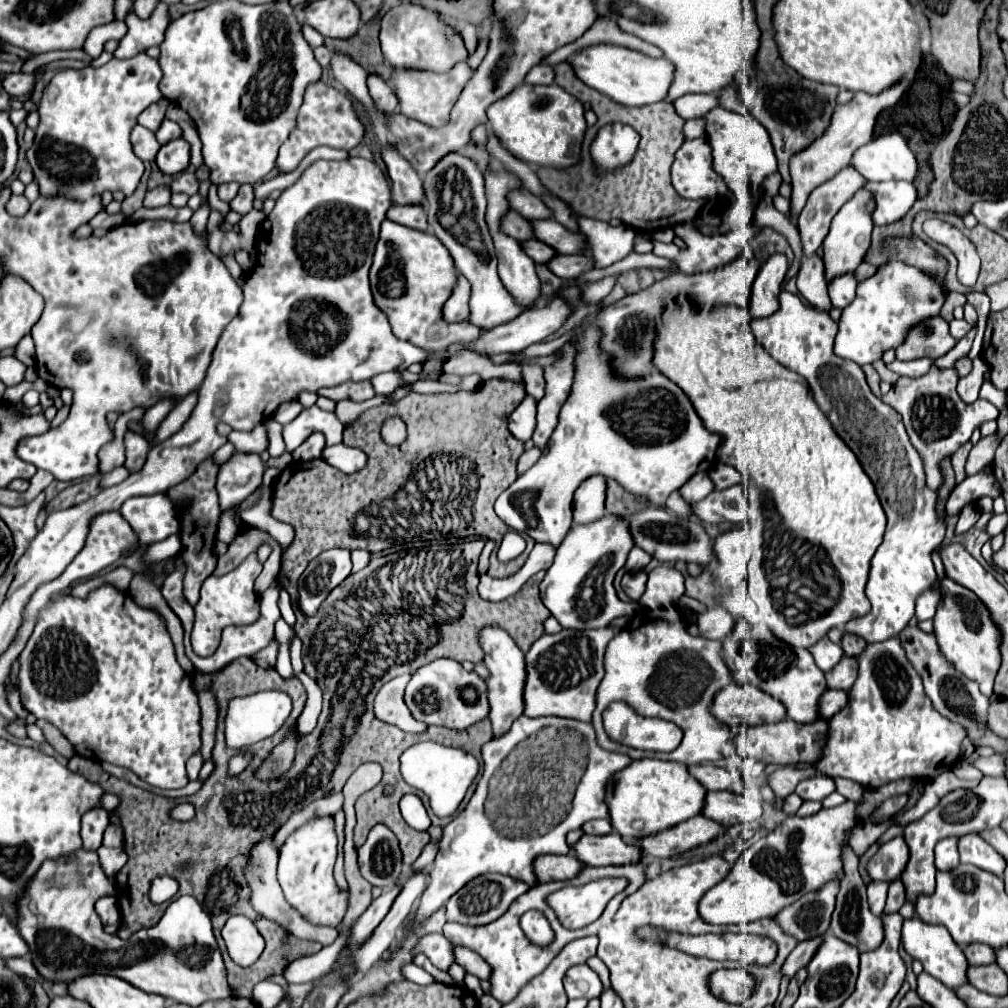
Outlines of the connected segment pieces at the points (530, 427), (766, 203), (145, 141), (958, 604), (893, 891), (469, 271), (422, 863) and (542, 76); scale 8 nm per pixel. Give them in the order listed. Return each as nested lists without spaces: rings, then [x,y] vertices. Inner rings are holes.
[[[525,396],[525,400],[509,416],[509,430],[521,442],[529,440],[535,430],[535,408],[537,402],[531,396]]]
[[[764,196],[759,201],[753,222],[756,226],[764,228],[771,227],[787,238],[795,256],[784,279],[784,282],[789,281],[792,277],[797,275],[800,269],[801,258],[803,256],[802,243],[796,226],[776,210],[772,198],[769,196]]]
[[[135,126],[131,132],[131,144],[133,144],[133,152],[141,158],[141,160],[155,160],[157,152],[159,152],[159,142],[155,138],[155,134],[143,126]]]
[[[943,578],[941,582],[941,602],[937,606],[935,636],[941,646],[941,652],[961,674],[979,682],[981,692],[985,696],[993,694],[993,682],[1001,666],[1001,628],[993,622],[987,606],[965,586],[953,582],[951,578]]]
[[[891,882],[889,886],[889,896],[887,896],[887,904],[883,914],[893,914],[899,912],[899,908],[905,904],[905,888],[901,886],[901,882]]]
[[[463,152],[445,154],[437,162],[437,166],[433,166],[425,174],[423,190],[425,190],[425,210],[433,234],[443,242],[443,246],[449,246],[457,270],[471,282],[469,320],[481,328],[495,328],[525,312],[525,306],[519,304],[507,292],[497,274],[497,256],[485,222],[487,200],[485,200],[483,174],[477,162],[467,158]]]
[[[431,840],[425,848],[423,848],[423,852],[421,852],[421,856],[417,858],[417,862],[413,864],[413,870],[417,868],[425,868],[425,866],[429,866],[433,860],[435,860],[435,856],[437,856],[437,852],[439,852],[439,840],[435,842],[435,840]]]
[[[545,62],[533,66],[525,76],[525,84],[553,84],[553,68]]]

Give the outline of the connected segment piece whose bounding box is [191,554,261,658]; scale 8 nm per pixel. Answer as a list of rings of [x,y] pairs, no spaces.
[[[251,554],[245,562],[241,562],[233,572],[219,576],[219,578],[207,578],[201,588],[201,600],[195,606],[195,626],[191,634],[191,646],[193,652],[201,658],[211,656],[217,650],[221,630],[229,624],[251,624],[257,620],[259,614],[259,596],[253,592],[253,582],[257,574],[261,572],[261,564],[257,562],[257,556]]]

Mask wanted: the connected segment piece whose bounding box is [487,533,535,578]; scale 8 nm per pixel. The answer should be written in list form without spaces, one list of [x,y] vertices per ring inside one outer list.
[[[522,533],[522,536],[526,540],[526,548],[519,558],[511,560],[511,562],[499,562],[497,556],[491,556],[491,566],[489,566],[489,572],[487,572],[489,576],[493,576],[493,578],[507,578],[507,576],[513,576],[524,565],[535,542],[526,533]]]

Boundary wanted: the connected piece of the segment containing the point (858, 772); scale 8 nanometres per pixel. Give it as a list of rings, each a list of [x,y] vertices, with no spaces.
[[[889,638],[879,644],[869,644],[859,658],[859,676],[849,692],[849,704],[829,718],[829,750],[817,768],[827,776],[841,776],[859,782],[863,788],[879,788],[883,784],[913,778],[913,780],[933,780],[939,770],[951,770],[961,756],[961,742],[965,730],[955,722],[943,718],[927,698],[919,674],[913,670],[897,638]]]

